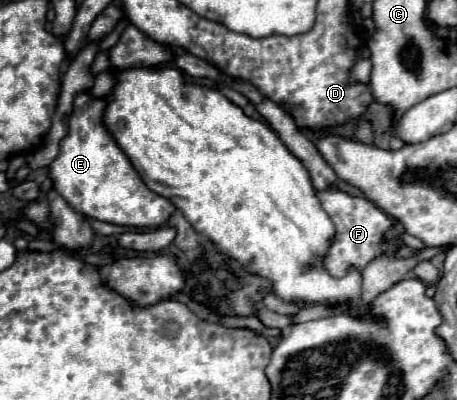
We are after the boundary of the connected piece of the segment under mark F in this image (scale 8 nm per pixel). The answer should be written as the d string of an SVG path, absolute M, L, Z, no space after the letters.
M340 190L318 192L322 208L332 216L336 226L336 238L324 258L324 266L332 276L344 276L350 266L364 268L376 254L380 254L380 238L392 228L392 220L364 198L354 198Z

